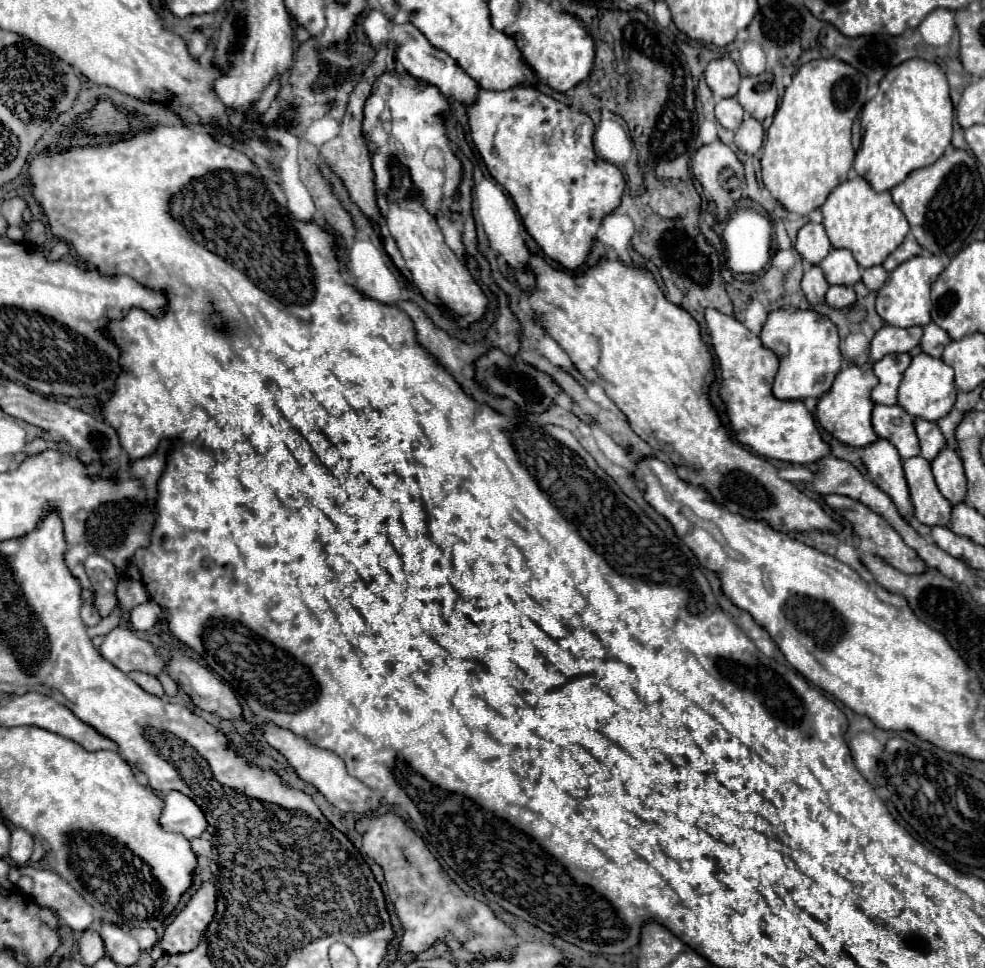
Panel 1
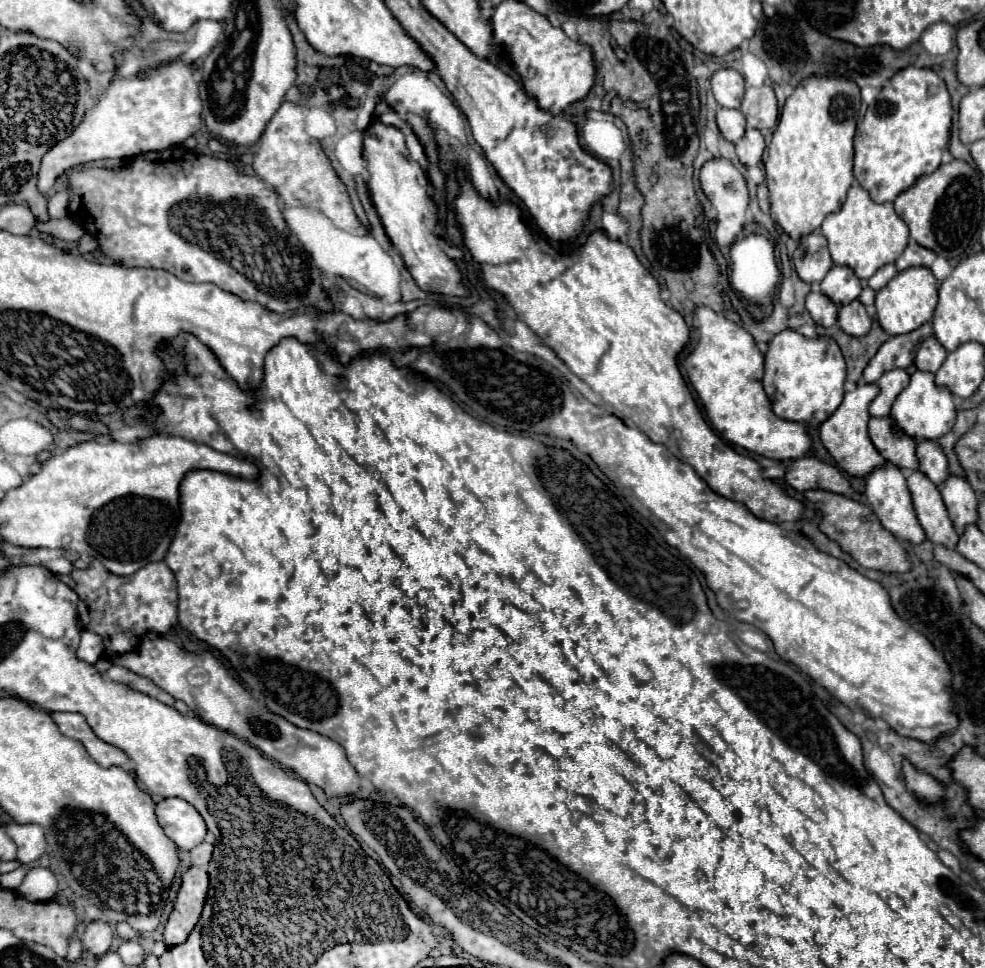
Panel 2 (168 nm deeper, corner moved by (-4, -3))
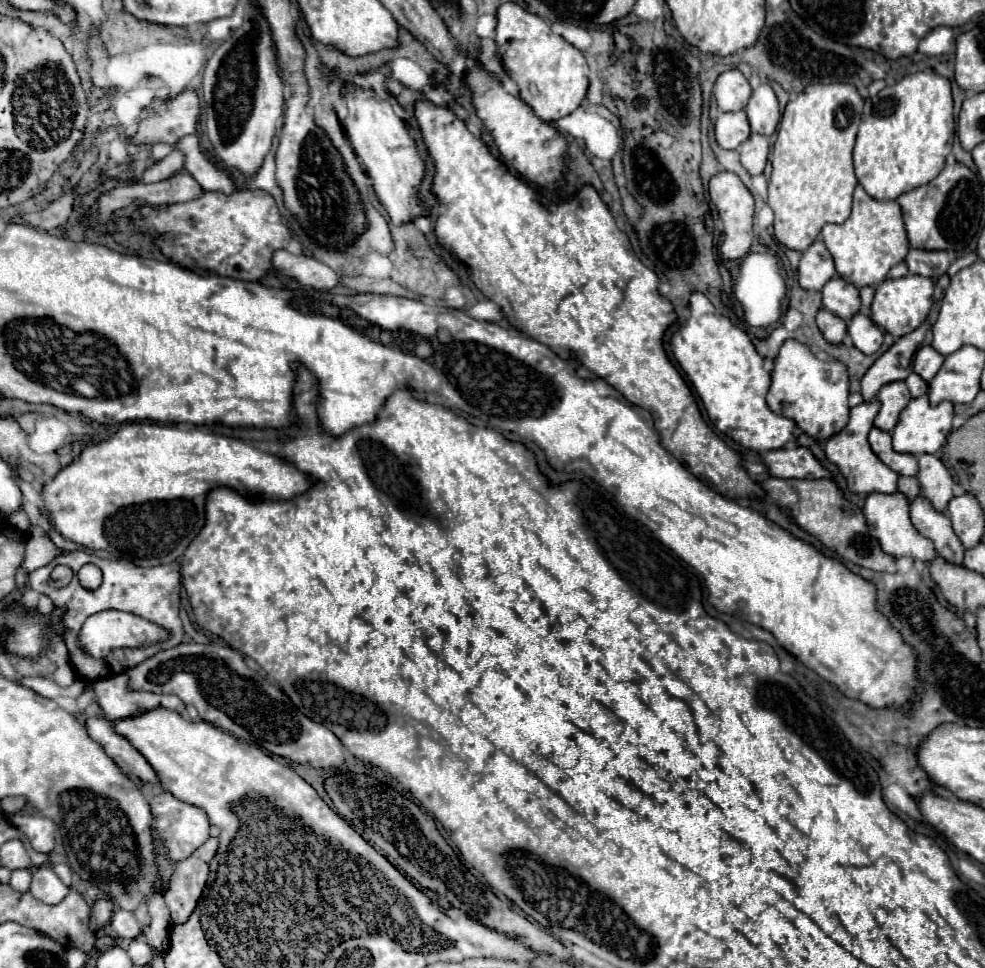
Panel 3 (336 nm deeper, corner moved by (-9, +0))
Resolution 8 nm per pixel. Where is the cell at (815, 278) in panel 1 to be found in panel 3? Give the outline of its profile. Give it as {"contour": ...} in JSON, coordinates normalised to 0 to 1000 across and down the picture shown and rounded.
{"contour":[[[832,319],[830,325],[828,325],[828,334],[830,334],[830,340],[832,340],[832,344],[837,346],[837,350],[841,354],[853,356],[853,354],[859,352],[861,334],[857,330],[845,327],[845,323],[841,323],[839,319]]]}

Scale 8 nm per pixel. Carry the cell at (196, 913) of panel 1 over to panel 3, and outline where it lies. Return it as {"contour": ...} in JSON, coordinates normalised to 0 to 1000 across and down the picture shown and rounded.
{"contour":[[[189,885],[187,889],[179,892],[171,918],[166,920],[166,929],[177,956],[187,954],[193,947],[195,939],[199,937],[199,931],[205,925],[209,908],[211,892],[203,889],[201,885]]]}

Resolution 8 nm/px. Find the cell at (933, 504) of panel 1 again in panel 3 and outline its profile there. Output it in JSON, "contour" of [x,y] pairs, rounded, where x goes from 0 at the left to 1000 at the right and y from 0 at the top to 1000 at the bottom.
{"contour":[[[930,513],[924,520],[924,538],[936,555],[940,555],[948,561],[950,571],[960,582],[977,584],[979,565],[975,563],[975,557],[971,555],[960,530],[950,530],[946,526],[946,522],[942,522],[942,518],[938,518],[938,513]]]}

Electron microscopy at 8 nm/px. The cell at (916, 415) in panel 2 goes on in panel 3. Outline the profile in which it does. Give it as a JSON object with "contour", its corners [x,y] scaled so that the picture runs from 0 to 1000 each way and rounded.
{"contour":[[[936,408],[932,412],[926,412],[918,427],[914,429],[912,439],[906,445],[906,460],[910,468],[922,468],[922,470],[934,470],[934,468],[944,468],[950,470],[958,456],[960,449],[966,443],[966,433],[969,433],[969,418],[958,414],[952,420],[942,418],[942,408]]]}

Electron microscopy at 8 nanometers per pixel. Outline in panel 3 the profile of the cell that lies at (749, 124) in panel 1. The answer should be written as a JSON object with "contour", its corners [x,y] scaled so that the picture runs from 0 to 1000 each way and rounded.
{"contour":[[[761,137],[759,146],[755,146],[749,152],[751,158],[751,168],[755,170],[755,175],[761,181],[772,181],[778,173],[778,162],[780,162],[780,142],[770,139],[770,137]]]}

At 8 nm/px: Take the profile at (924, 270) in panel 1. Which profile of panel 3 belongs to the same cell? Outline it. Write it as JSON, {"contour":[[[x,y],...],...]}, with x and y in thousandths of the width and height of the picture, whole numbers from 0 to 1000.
{"contour":[[[920,284],[914,288],[899,288],[889,296],[889,305],[883,315],[883,330],[887,332],[887,336],[899,340],[908,348],[922,346],[942,327],[942,321],[946,317],[946,303],[948,292],[942,286]]]}

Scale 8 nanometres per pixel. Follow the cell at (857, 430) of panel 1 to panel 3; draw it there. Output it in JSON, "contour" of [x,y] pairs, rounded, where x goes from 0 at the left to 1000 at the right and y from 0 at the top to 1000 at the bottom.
{"contour":[[[887,412],[883,416],[873,416],[871,420],[863,423],[863,435],[861,439],[849,447],[847,451],[843,451],[837,461],[837,467],[841,476],[847,478],[853,489],[857,491],[861,505],[869,511],[883,511],[883,509],[910,509],[910,497],[912,491],[906,489],[906,485],[902,485],[883,464],[881,460],[881,447],[887,439],[887,431],[891,429],[893,416]]]}

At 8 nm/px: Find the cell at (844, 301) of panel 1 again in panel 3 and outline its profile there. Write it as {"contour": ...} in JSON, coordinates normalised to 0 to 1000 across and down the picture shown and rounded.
{"contour":[[[869,323],[869,327],[861,334],[861,346],[869,361],[873,361],[877,367],[885,367],[893,361],[897,352],[897,344],[893,338],[885,336],[885,330],[879,323]]]}

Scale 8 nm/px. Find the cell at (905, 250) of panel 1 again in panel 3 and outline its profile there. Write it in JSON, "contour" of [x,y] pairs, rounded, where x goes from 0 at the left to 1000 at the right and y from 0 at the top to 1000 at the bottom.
{"contour":[[[924,257],[920,263],[920,272],[926,284],[936,284],[936,286],[956,286],[962,276],[964,276],[964,265],[960,259],[934,259],[934,257]]]}

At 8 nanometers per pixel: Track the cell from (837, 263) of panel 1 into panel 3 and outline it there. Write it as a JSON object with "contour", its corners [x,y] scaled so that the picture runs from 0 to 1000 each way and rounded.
{"contour":[[[845,286],[845,290],[837,294],[835,315],[837,319],[841,319],[843,323],[847,323],[857,332],[863,332],[875,317],[871,299],[865,299],[865,294],[861,294],[859,290],[853,290],[853,286]]]}

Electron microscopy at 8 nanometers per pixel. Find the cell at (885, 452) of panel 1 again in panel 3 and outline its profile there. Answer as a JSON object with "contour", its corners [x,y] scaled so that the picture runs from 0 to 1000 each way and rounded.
{"contour":[[[885,509],[879,513],[877,526],[875,526],[879,540],[881,540],[881,551],[893,559],[893,565],[897,571],[914,577],[914,575],[926,575],[930,580],[944,582],[950,575],[950,567],[946,567],[946,559],[938,559],[930,546],[926,546],[926,538],[922,534],[922,515],[916,509],[908,511],[895,511],[895,509]]]}

